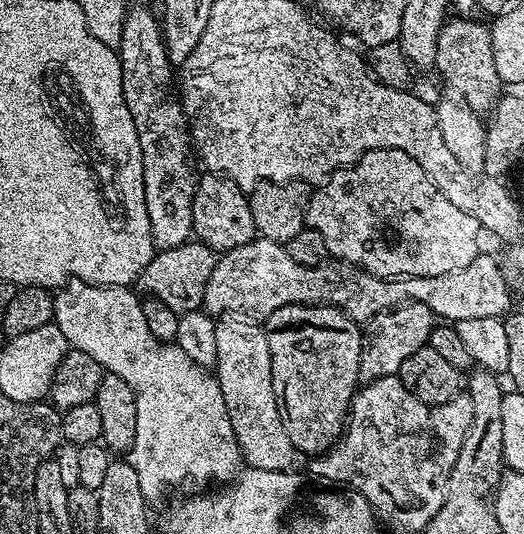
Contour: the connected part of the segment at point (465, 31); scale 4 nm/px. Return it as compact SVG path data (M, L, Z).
M454 18L444 22L437 36L435 66L441 77L455 78L454 93L472 112L480 116L490 115L505 90L493 60L490 29L471 18Z

